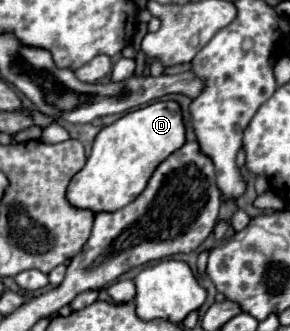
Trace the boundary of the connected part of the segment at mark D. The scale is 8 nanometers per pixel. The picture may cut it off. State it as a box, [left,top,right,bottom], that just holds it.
[68,100,186,212]

